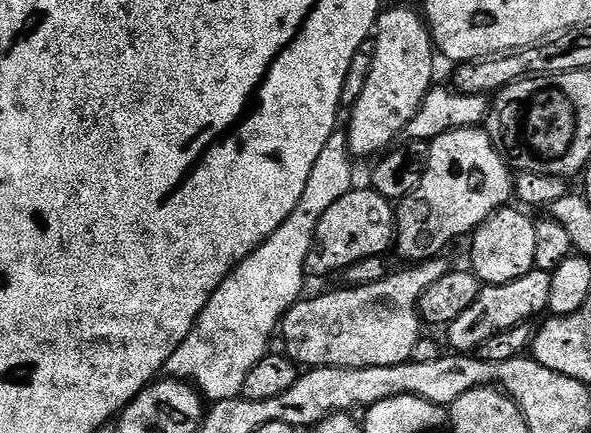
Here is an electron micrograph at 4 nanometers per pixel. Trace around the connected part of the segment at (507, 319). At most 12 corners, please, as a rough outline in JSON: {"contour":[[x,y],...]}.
{"contour":[[550,274],[485,286],[445,330],[473,354],[500,331],[549,310]]}

